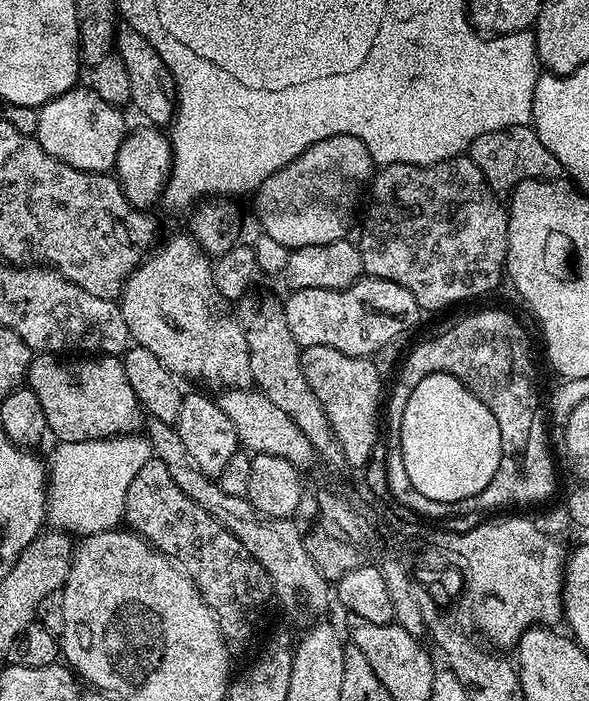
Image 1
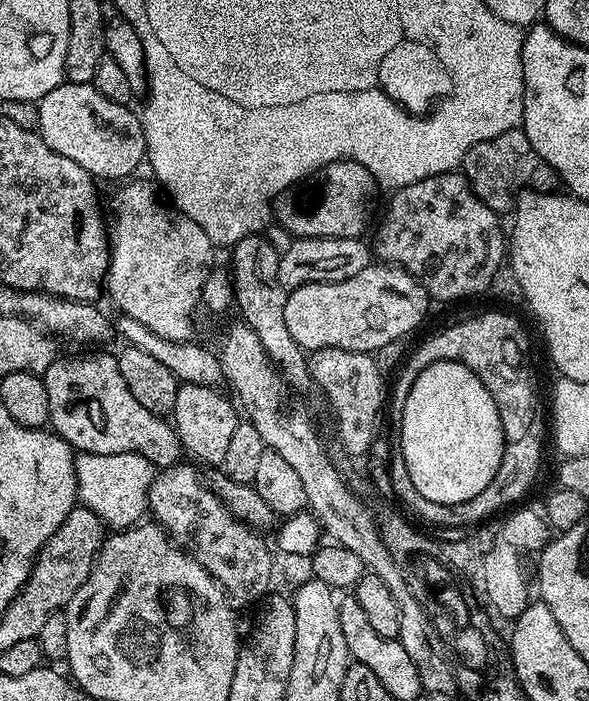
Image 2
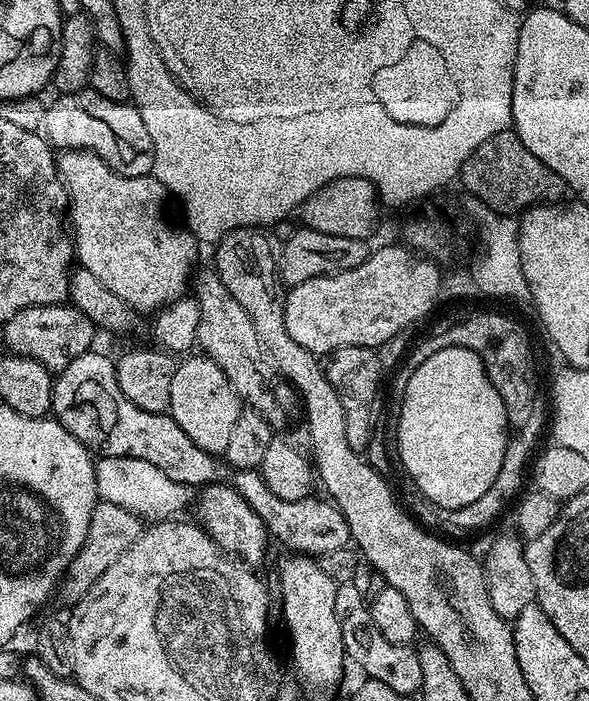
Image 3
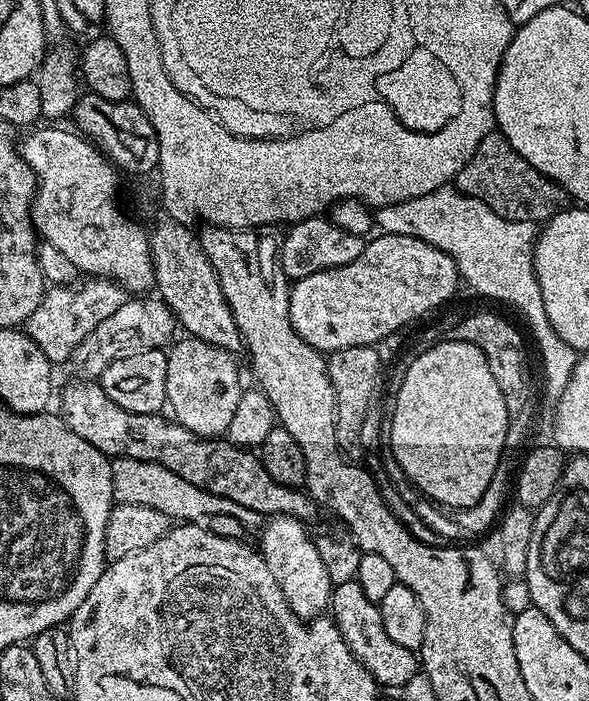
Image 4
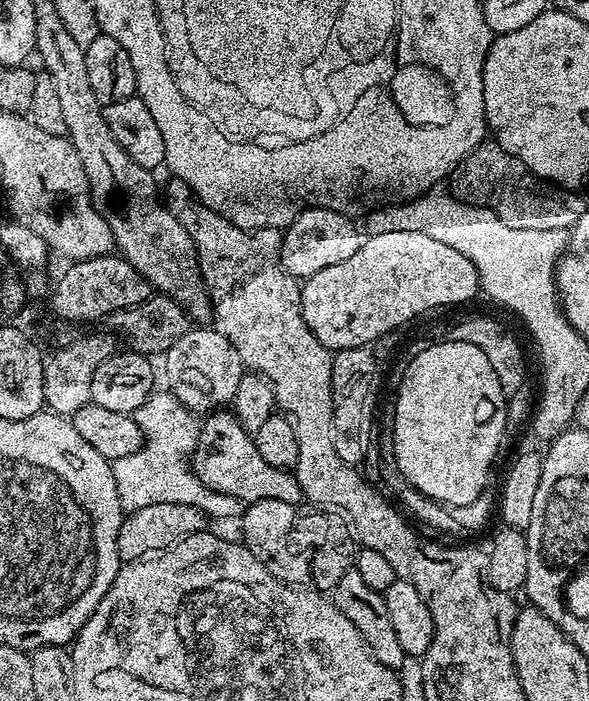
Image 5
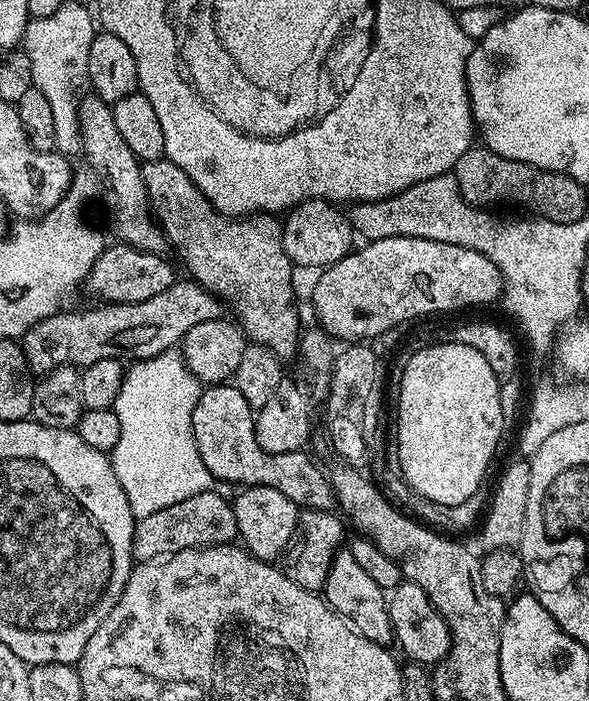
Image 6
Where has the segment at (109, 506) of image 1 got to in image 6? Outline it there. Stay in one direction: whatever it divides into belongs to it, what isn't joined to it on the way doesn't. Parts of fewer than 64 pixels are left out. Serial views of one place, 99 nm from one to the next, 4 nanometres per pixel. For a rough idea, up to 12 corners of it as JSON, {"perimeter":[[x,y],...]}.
{"perimeter":[[171,350],[137,360],[110,459],[132,515],[214,481],[192,422],[202,385]]}

